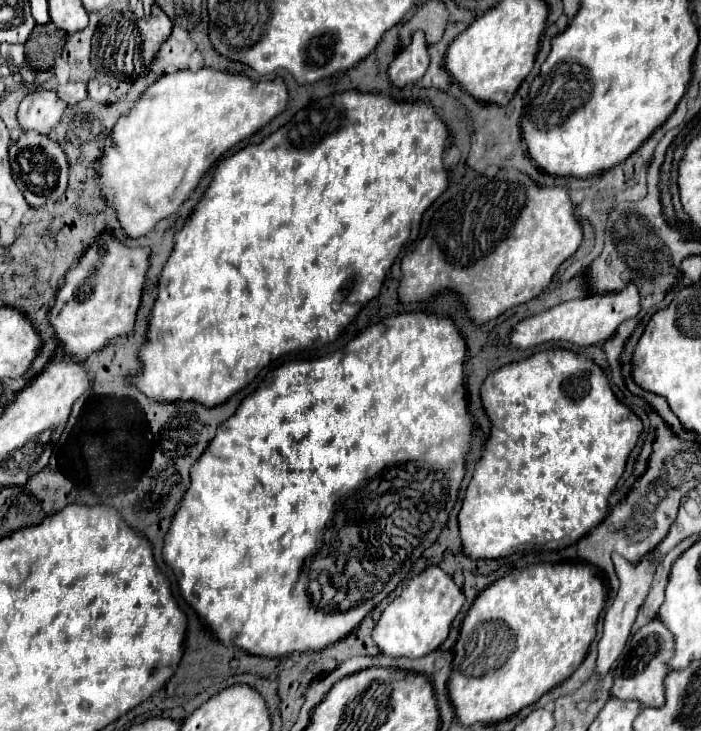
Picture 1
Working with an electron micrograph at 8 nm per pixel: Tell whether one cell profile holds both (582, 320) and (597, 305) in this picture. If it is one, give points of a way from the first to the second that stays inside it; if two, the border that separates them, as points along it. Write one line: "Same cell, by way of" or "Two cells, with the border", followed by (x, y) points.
Same cell, by way of (595, 314)

